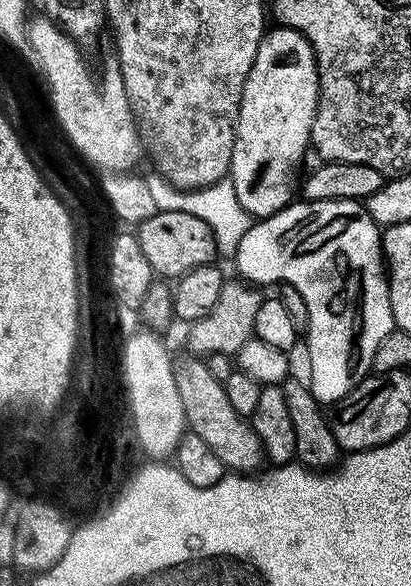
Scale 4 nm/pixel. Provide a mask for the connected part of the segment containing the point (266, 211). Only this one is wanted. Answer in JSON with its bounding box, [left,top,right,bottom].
[229,26,319,220]

